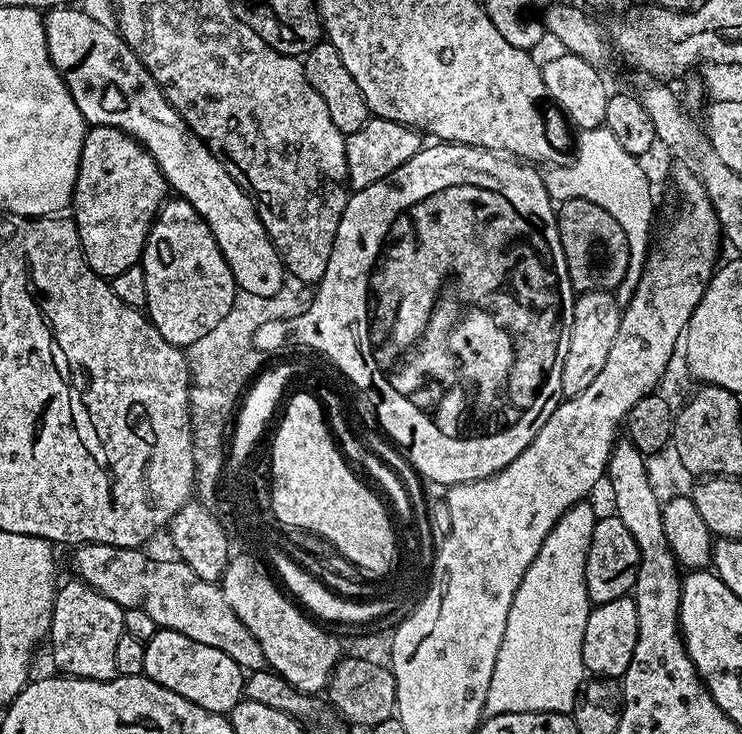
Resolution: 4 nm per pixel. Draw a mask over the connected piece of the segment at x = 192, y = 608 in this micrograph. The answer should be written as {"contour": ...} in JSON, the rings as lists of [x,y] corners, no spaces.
{"contour":[[[82,544],[75,549],[72,556],[72,568],[77,577],[89,584],[98,594],[106,594],[110,602],[118,602],[120,608],[133,608],[134,610],[146,610],[150,618],[154,618],[157,629],[169,628],[178,634],[186,634],[186,638],[194,638],[194,642],[203,642],[206,646],[214,646],[222,650],[222,654],[230,654],[238,666],[248,672],[259,672],[265,667],[266,661],[262,652],[262,646],[250,630],[234,614],[230,608],[230,602],[224,597],[224,589],[219,583],[198,578],[194,570],[183,560],[155,561],[147,556],[144,550],[138,548],[119,548],[118,546],[106,546],[105,544]]]}

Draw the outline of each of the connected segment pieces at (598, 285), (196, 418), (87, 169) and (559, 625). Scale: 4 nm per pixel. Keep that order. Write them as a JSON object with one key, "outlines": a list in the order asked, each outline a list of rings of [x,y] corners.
{"outlines":[[[[565,200],[559,205],[556,225],[560,227],[560,241],[566,258],[566,270],[577,293],[603,292],[619,289],[628,265],[628,243],[620,223],[596,200]]],[[[288,276],[283,287],[274,296],[262,296],[237,291],[236,306],[230,310],[230,314],[226,314],[226,318],[222,318],[222,322],[218,322],[218,326],[214,326],[214,330],[210,330],[210,334],[206,334],[206,338],[198,338],[198,342],[188,345],[186,355],[190,361],[192,374],[190,407],[192,409],[192,422],[197,450],[196,487],[194,492],[205,505],[215,505],[216,487],[222,484],[222,477],[225,475],[226,441],[229,439],[230,429],[233,427],[238,405],[246,392],[247,386],[253,381],[248,377],[248,374],[250,372],[258,374],[261,371],[258,366],[258,356],[256,356],[259,349],[254,344],[256,330],[271,321],[292,320],[299,317],[307,309],[309,302],[310,292],[307,285],[294,276]]],[[[92,126],[85,131],[70,212],[76,221],[86,262],[99,276],[113,278],[141,263],[144,246],[148,242],[148,232],[156,221],[156,213],[164,207],[169,192],[162,170],[133,136],[126,135],[120,128],[110,126]]],[[[591,503],[576,504],[566,514],[562,514],[560,521],[550,530],[534,562],[530,562],[530,570],[522,578],[518,590],[514,594],[514,602],[510,602],[510,615],[506,618],[506,634],[502,634],[502,646],[498,646],[498,662],[494,662],[494,678],[490,678],[490,690],[486,690],[484,710],[488,716],[497,716],[510,712],[563,712],[571,713],[576,695],[586,680],[586,669],[582,662],[582,634],[586,634],[586,618],[590,611],[590,601],[586,590],[586,554],[590,550],[590,538],[598,519],[598,512],[591,508]]]]}

